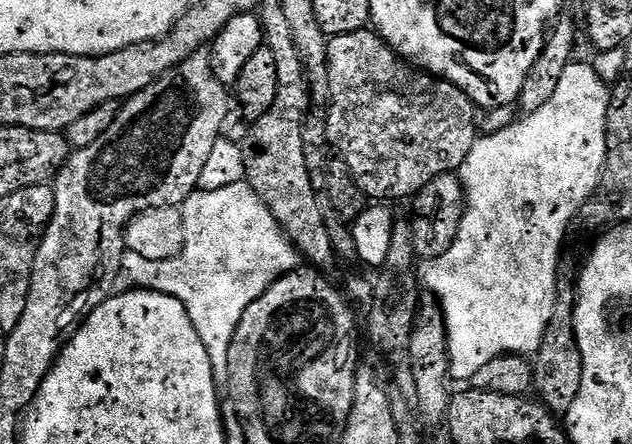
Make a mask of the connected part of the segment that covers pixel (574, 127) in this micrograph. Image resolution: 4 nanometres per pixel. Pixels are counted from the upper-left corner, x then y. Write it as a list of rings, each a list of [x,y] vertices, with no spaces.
[[[571,63],[565,68],[559,79],[559,87],[555,87],[555,95],[551,95],[551,99],[547,99],[547,103],[539,107],[539,111],[522,116],[507,129],[478,136],[477,142],[471,147],[467,159],[463,159],[459,170],[461,186],[465,189],[465,214],[463,223],[459,223],[459,235],[455,235],[455,243],[451,243],[451,247],[443,256],[436,257],[433,261],[425,261],[420,266],[420,284],[424,288],[426,285],[437,296],[434,297],[436,304],[440,305],[441,314],[445,317],[445,334],[449,340],[449,376],[454,382],[472,382],[475,371],[487,367],[487,363],[491,363],[493,359],[510,355],[536,354],[547,331],[547,323],[551,319],[551,311],[557,298],[557,265],[561,262],[561,251],[566,244],[565,232],[569,229],[569,220],[580,214],[583,206],[589,202],[597,189],[605,170],[607,155],[607,107],[611,89],[608,84],[605,86],[604,79],[591,66],[577,64]]]

